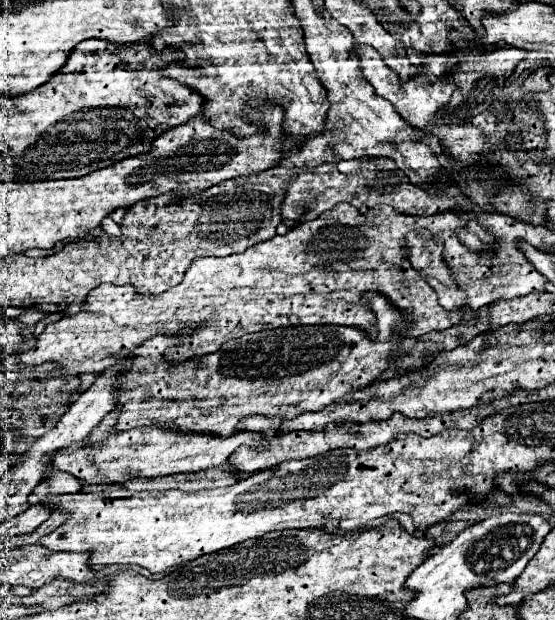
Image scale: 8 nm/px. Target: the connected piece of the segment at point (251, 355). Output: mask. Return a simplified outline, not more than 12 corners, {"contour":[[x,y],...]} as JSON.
{"contour":[[371,296],[377,340],[263,330],[199,362],[139,344],[117,432],[231,436],[249,414],[317,412],[367,388],[403,314]]}

